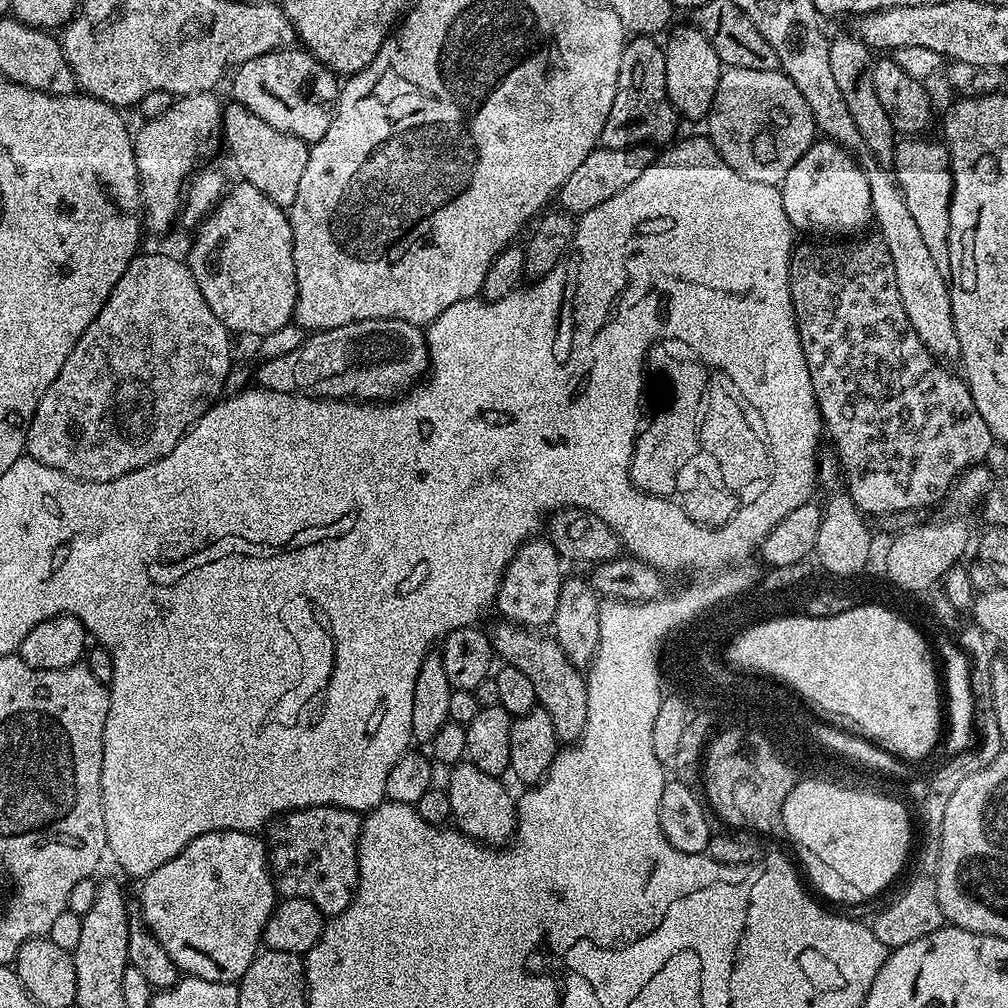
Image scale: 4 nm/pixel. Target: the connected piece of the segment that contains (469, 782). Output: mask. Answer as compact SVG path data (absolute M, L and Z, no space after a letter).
M467 762L451 765L446 783L450 810L455 827L470 839L485 846L504 846L511 841L518 828L518 804L504 789L504 780L478 770Z

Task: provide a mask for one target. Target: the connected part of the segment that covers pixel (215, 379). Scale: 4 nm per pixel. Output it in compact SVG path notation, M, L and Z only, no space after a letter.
M146 252L137 254L130 262L130 266L126 266L122 278L118 278L114 290L110 290L110 298L106 298L106 302L102 306L102 310L98 310L94 322L90 322L90 326L86 326L86 330L82 334L82 338L78 338L74 350L70 350L66 362L62 362L62 370L58 370L58 378L54 378L54 382L50 382L50 390L46 390L46 394L42 394L42 402L38 402L38 410L34 414L32 425L28 427L26 452L31 459L42 462L46 468L62 470L66 474L77 476L80 480L106 482L138 470L142 466L150 466L154 462L158 462L158 458L170 454L170 450L174 450L174 446L178 446L178 442L183 438L185 432L202 418L204 412L207 412L221 399L222 393L225 391L228 372L234 367L234 360L232 360L233 337L230 335L228 327L222 322L218 322L218 318L214 318L214 310L210 310L210 306L206 306L206 298L202 298L202 290L198 290L198 282L194 282L194 274L188 269L187 263L183 259L175 260L174 257L163 256L160 252Z

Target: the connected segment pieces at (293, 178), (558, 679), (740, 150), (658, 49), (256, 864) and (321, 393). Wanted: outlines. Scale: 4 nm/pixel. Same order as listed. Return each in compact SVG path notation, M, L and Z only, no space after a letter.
M235 102L225 103L222 108L222 144L225 149L228 147L237 170L244 175L243 183L258 186L279 208L291 209L298 195L298 181L306 171L309 145L290 134L282 134L282 130L274 130L258 114Z
M499 623L490 628L495 655L499 659L501 656L504 664L522 670L522 674L530 678L537 705L544 708L546 714L550 714L550 722L554 722L557 741L579 741L580 735L586 730L588 713L588 682L585 673L572 665L560 643L551 635L540 637L539 631L526 628L523 624Z
M727 67L720 75L707 124L712 145L732 169L751 181L774 185L783 183L786 174L815 143L818 132L805 96L779 70Z
M636 34L624 45L614 106L610 106L610 118L606 118L606 126L602 126L599 138L599 143L603 147L633 148L639 144L664 146L677 135L675 132L678 113L666 90L664 49L654 41L652 36Z
M222 830L221 832L202 834L191 840L177 856L170 858L170 862L162 862L162 866L158 866L158 870L154 870L150 875L143 877L141 884L144 885L140 888L139 915L142 917L144 925L148 927L148 931L154 934L154 938L158 938L162 950L166 950L166 954L170 954L170 958L175 962L181 973L219 984L236 984L246 974L252 959L261 951L264 927L268 919L272 917L272 913L276 911L278 893L270 867L270 848L265 841L263 844L259 840L260 838L259 835L251 832L239 832L238 830Z
M359 320L350 326L312 332L296 350L270 358L254 372L259 387L270 392L291 392L294 396L313 396L316 400L354 400L357 402L391 402L411 392L430 371L428 338L425 329L405 320Z

